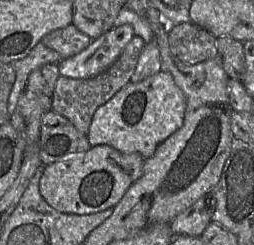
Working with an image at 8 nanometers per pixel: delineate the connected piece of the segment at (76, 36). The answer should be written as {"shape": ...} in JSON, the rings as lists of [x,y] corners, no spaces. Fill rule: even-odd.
{"shape":[[[70,24],[49,32],[40,41],[48,48],[56,51],[62,59],[66,59],[86,49],[92,40],[94,39]]]}

